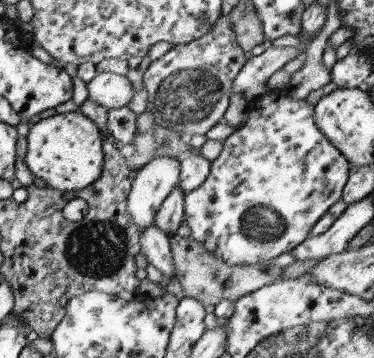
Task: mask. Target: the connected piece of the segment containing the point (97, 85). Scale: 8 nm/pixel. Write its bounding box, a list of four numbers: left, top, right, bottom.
[85,73,135,111]

